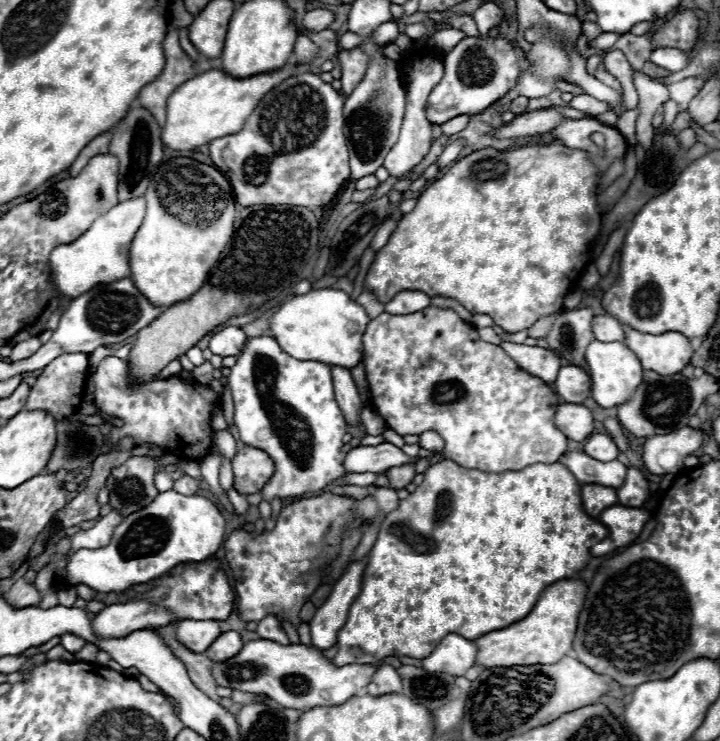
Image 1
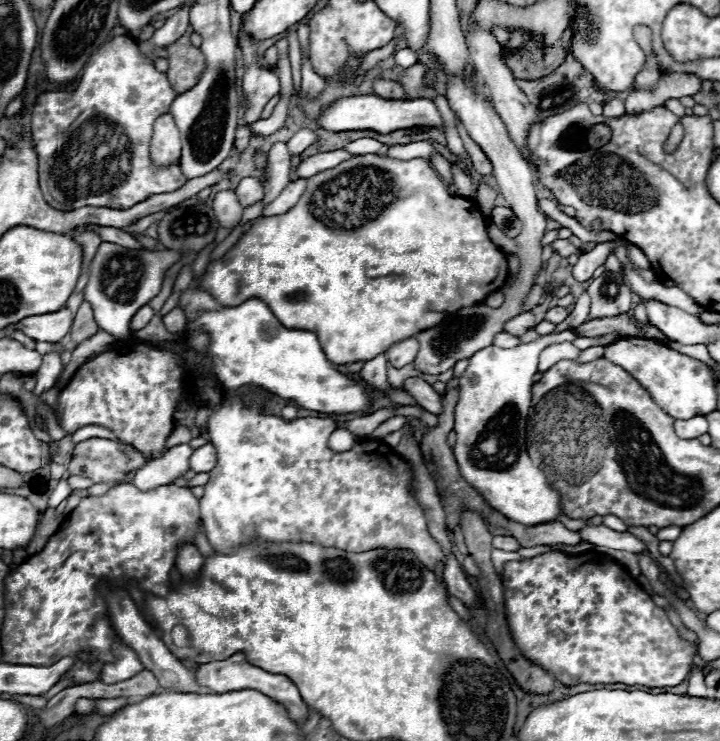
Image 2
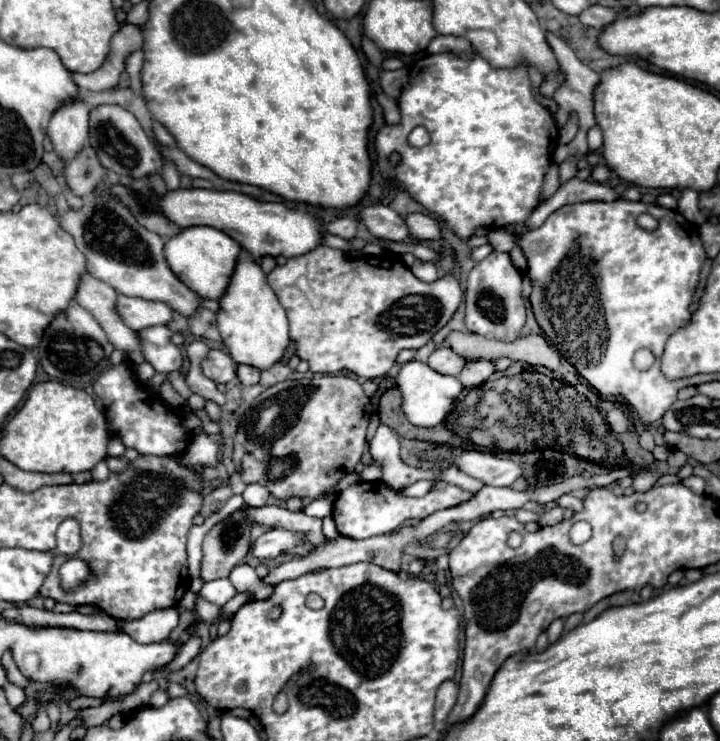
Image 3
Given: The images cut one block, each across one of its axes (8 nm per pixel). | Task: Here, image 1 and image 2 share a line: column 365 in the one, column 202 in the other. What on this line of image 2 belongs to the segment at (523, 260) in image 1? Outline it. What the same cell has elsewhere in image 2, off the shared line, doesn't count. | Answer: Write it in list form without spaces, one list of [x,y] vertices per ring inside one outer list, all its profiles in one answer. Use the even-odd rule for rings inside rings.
[[[366,154],[366,156],[354,156],[332,170],[324,170],[308,178],[306,192],[302,194],[298,204],[286,214],[256,218],[254,226],[246,232],[246,236],[240,238],[240,242],[222,260],[208,264],[208,270],[202,278],[202,288],[210,292],[216,298],[216,302],[222,306],[236,306],[248,298],[260,298],[262,302],[268,304],[268,308],[276,314],[276,318],[284,326],[294,328],[294,330],[316,332],[324,348],[324,354],[330,362],[348,364],[348,362],[358,362],[358,360],[372,360],[378,354],[384,354],[388,346],[394,346],[396,342],[402,342],[404,338],[412,338],[440,324],[446,318],[446,314],[484,302],[488,294],[504,286],[506,278],[508,278],[506,254],[500,248],[496,248],[492,240],[488,238],[486,220],[482,212],[476,210],[474,202],[452,196],[428,160],[422,160],[422,158],[396,160],[396,158],[384,158],[378,154]]]

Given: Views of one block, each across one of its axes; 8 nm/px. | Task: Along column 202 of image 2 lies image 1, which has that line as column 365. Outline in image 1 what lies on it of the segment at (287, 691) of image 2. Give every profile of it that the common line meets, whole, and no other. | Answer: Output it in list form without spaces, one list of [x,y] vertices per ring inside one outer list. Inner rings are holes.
[[[250,640],[244,644],[244,648],[230,660],[226,662],[214,662],[212,664],[212,674],[216,684],[228,686],[234,690],[242,692],[252,692],[252,694],[266,694],[274,702],[282,704],[284,708],[294,708],[294,710],[306,710],[314,706],[338,706],[344,704],[352,696],[364,694],[364,686],[372,682],[372,672],[376,668],[370,664],[344,664],[344,666],[334,666],[332,660],[328,660],[322,650],[314,646],[304,646],[304,644],[278,644],[272,640]]]

